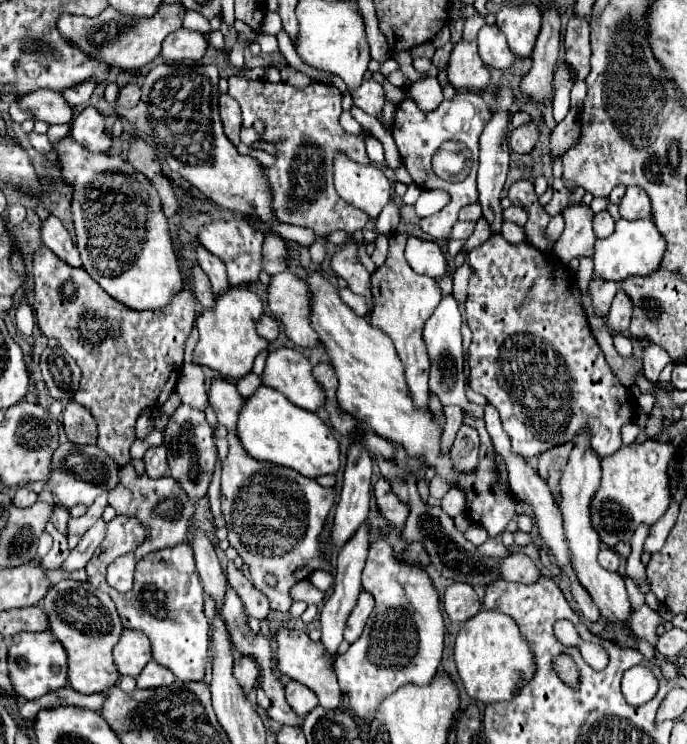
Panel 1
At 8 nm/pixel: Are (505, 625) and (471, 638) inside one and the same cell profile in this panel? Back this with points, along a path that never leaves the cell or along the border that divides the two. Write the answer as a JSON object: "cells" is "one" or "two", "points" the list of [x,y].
{"cells":"one","points":[[483,621]]}

